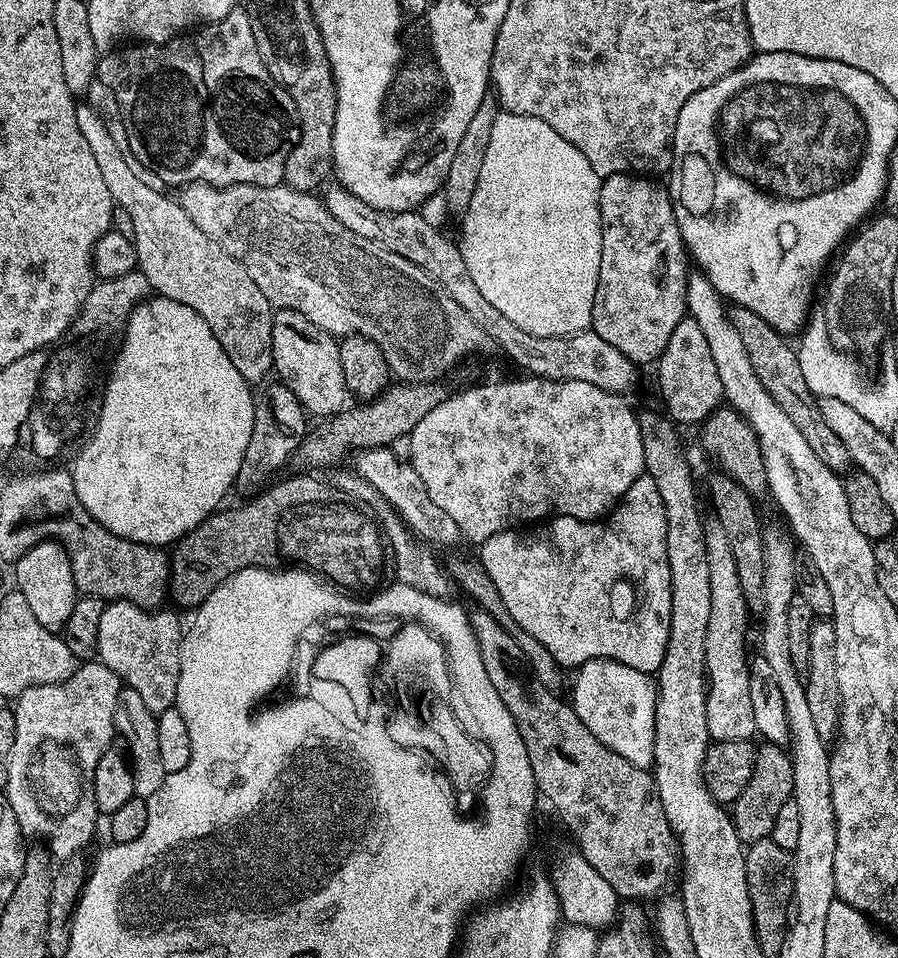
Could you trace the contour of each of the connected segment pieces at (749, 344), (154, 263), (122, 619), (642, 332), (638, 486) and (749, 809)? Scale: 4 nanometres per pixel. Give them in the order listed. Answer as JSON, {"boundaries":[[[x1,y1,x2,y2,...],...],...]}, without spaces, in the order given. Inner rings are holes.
{"boundaries":[[[733,305,728,311,728,321,734,326,738,333,738,338,746,349,750,364,754,367,754,372,758,380,767,393,776,401,778,406,790,417,790,422,794,423,802,433,802,438,810,445,810,450,830,466,830,470,837,474,844,474,849,471,852,459,842,444,839,436,832,431,822,416,820,403,806,385,806,378,803,377,801,363,798,362,796,348,789,345,783,333,774,330,764,318,759,318,752,310,746,310,740,305]],[[80,102,76,106,76,117,78,130,82,130,90,151,94,154,98,170,106,181,106,190,110,190,112,195,113,205,122,206,133,219,132,243,136,246,136,263,138,271,147,278,149,289,166,298,174,298,174,302,182,302,182,306,190,306,190,310,198,310,198,314,206,318,210,330,214,330,214,338,218,338,222,350,226,350,226,358,234,362,238,374,242,374,242,378,246,378,249,384,259,385,259,380,267,372,273,371,272,314,274,309,266,298,266,294,258,290,254,278,246,274,246,270,233,256,226,254,226,250,222,250,207,234,198,230,198,226,194,226,190,214,182,210,179,199,172,197,171,200,170,197,164,196,165,193,161,190,150,190,150,186,145,186,130,171,130,166,126,166,125,149,120,148,114,142,114,138,110,138,102,116,98,115,88,103]],[[125,600,105,603,98,622,96,647,99,663,114,670,146,702,146,710,157,714,175,705,180,673,182,623,174,613,164,611,139,608]],[[615,172,600,182,600,220,604,224,602,262,598,270,598,290,594,294,591,331,596,332,602,342,610,342,614,350,622,350,637,366,655,365,666,350,666,342,670,342,670,334,674,334,674,326,685,319,684,299,690,275,684,239,671,208,671,195,660,192,652,180,655,179,644,174]],[[645,474,645,475,642,475,642,476,640,476,640,477,639,477,639,478,638,478,638,479,636,479,636,480,635,480,635,482,633,482,633,484,632,484,632,485,631,485,631,486,630,486,630,490,626,490,626,494,625,494,625,495,624,495,624,497,622,497,622,498,621,498,621,499,620,499,620,500,619,500,619,502,618,502,618,503,617,503,617,504,616,504,616,505,615,505,615,507,613,507,613,508,612,508,612,509,611,509,611,511,609,511,609,512,608,512,608,513,607,513,607,515,605,515,605,516,604,516,604,517,603,517,603,519,601,519,601,520,600,520,600,521,599,521,599,522,597,522,597,521,596,521,596,520,579,520,579,519,578,519,578,518,574,518,574,517,573,517,573,516,554,516,554,517,551,517,551,519,549,519,549,520,548,520,548,521,547,521,547,522,544,522,544,523,541,523,541,524,540,524,540,525,539,525,539,526,532,526,532,527,529,527,529,528,532,528,532,529,530,529,530,530,529,530,529,532,520,532,520,531,524,531,524,530,509,530,509,531,506,531,506,532,499,532,499,533,498,533,498,534,494,534,494,535,493,535,493,536,491,536,491,537,490,537,490,538,486,538,486,539,485,539,485,540,484,540,484,543,483,543,483,544,481,544,481,545,479,545,479,548,478,548,478,552,480,552,480,553,478,553,478,559,479,559,479,561,480,561,480,565,482,565,482,566,483,566,483,567,484,567,484,569,485,569,485,570,486,570,486,574,490,574,490,582,494,582,494,586,495,586,495,588,496,588,496,589,498,589,498,594,499,594,499,595,500,595,500,596,501,596,501,597,502,597,502,602,506,602,506,610,510,610,510,615,511,615,511,616,513,616,513,617,514,617,514,622,518,622,518,626,522,626,522,630,526,630,526,634,530,634,530,635,531,635,531,636,532,636,532,637,534,637,534,638,538,638,538,642,542,642,542,646,546,646,546,650,550,650,550,654,551,654,551,655,552,655,552,656,553,656,553,657,554,657,554,658,555,658,555,659,556,659,556,660,557,660,557,661,558,661,558,662,559,662,559,663,560,663,560,666,561,666,561,669,564,669,564,670,568,670,568,668,572,668,572,667,573,667,573,668,572,668,572,669,575,669,575,668,576,668,576,667,577,667,577,666,579,666,579,665,582,665,582,664,584,664,584,663,585,663,585,662,587,662,587,661,588,661,588,660,602,660,602,659,605,659,605,660,617,660,617,661,618,661,618,662,622,662,622,663,623,663,623,664,625,664,625,665,626,665,626,666,630,666,630,667,631,667,631,668,633,668,633,669,634,669,634,670,638,670,638,671,639,671,639,672,646,672,646,673,649,673,649,674,656,674,656,673,659,673,659,670,660,670,660,667,661,667,661,666,662,666,662,658,663,658,663,657,664,657,664,655,665,655,665,654,666,654,666,642,667,642,667,641,668,641,668,639,669,639,669,638,670,638,670,562,669,562,669,561,668,561,668,559,667,559,667,558,666,558,666,510,665,510,665,509,664,509,664,507,663,507,663,506,662,506,662,494,658,494,658,486,654,486,654,478,650,478,650,477,649,477,649,476,647,476,647,474]],[[761,743,756,750,754,770,750,774,750,782,746,782,746,790,738,794,735,804,731,805,730,815,738,838,745,845,771,837,778,809,792,799,794,790,794,770,792,757,779,744]]]}

